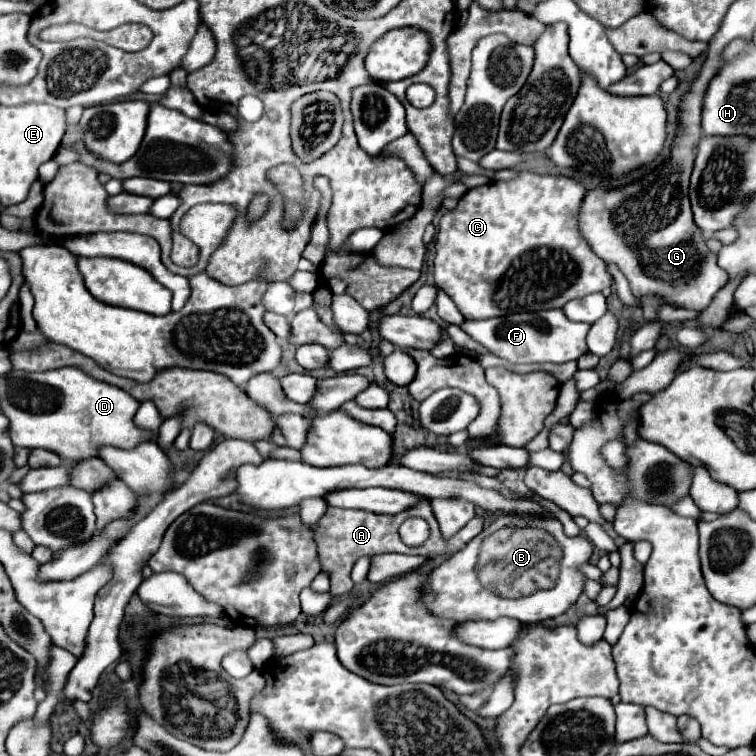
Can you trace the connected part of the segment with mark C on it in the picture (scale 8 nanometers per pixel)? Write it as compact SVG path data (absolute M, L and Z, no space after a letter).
M520 172L518 178L510 182L484 184L468 190L460 198L458 206L446 212L440 220L440 230L434 242L436 286L454 300L464 320L562 308L568 300L610 288L612 276L578 230L578 210L584 194L584 186L572 178L538 176L532 172Z

